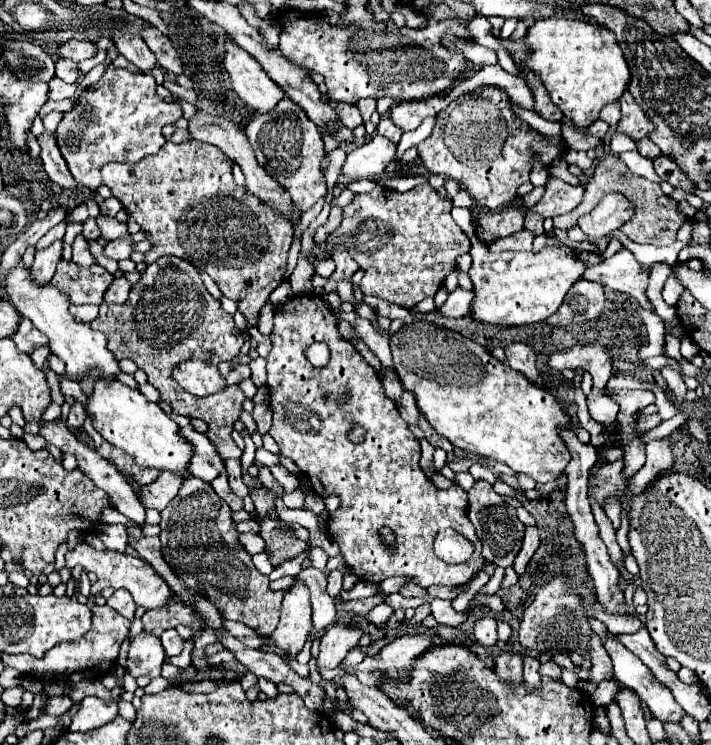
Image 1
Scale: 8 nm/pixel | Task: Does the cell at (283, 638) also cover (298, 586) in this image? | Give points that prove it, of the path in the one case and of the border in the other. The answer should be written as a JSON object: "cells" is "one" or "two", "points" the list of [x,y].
{"cells":"one","points":[[286,632]]}

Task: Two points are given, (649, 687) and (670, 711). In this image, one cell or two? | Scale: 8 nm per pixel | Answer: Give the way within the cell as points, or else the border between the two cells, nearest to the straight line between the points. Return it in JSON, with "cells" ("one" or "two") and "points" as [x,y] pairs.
{"cells":"one","points":[[658,700]]}

